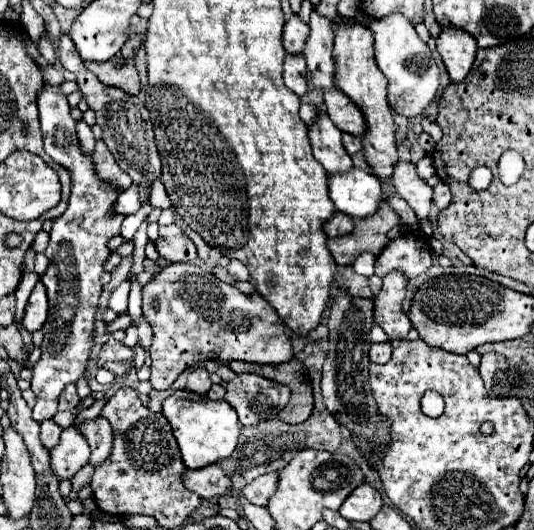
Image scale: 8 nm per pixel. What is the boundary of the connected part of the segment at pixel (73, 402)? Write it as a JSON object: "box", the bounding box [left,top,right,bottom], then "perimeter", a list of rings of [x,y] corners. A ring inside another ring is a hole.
{"box":[58,385,80,411],"perimeter":[[[66,385],[66,389],[60,395],[60,403],[58,403],[58,411],[72,411],[80,405],[80,399],[76,395],[76,385]]]}

